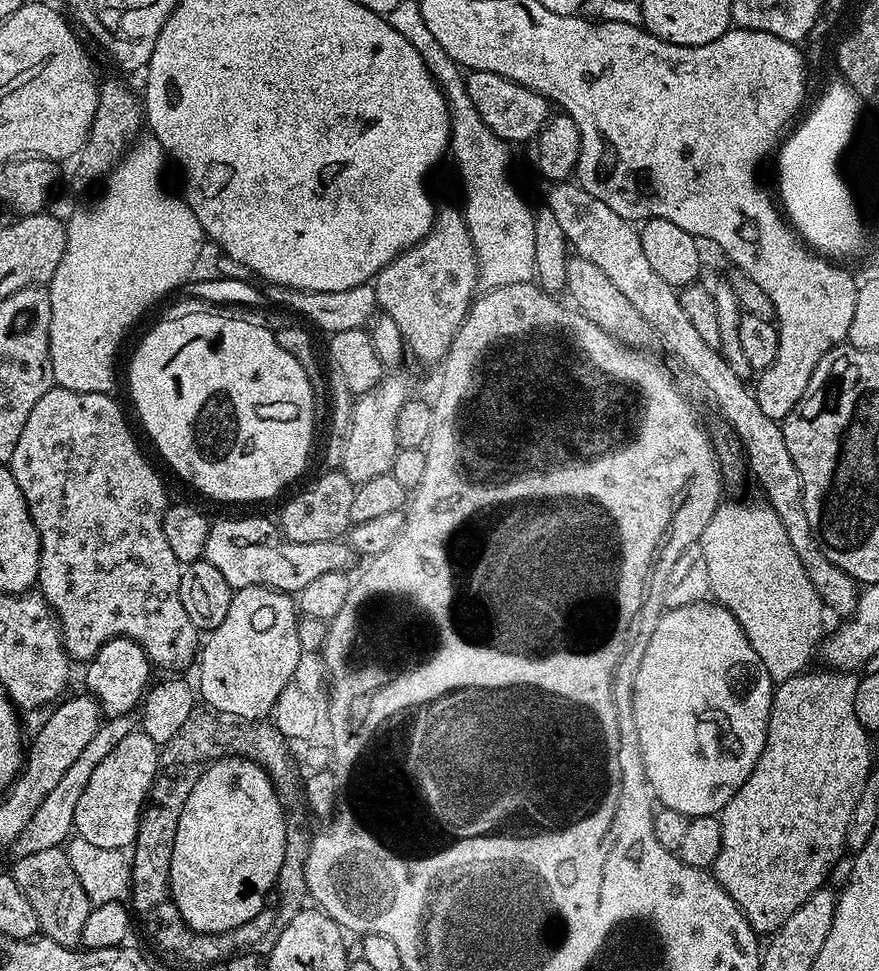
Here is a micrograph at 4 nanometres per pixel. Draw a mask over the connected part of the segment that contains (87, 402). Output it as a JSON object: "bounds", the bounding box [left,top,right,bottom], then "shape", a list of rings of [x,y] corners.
{"bounds":[10,386,202,669],"shape":[[[55,386],[38,398],[10,467],[40,539],[38,591],[52,607],[64,651],[73,661],[87,662],[106,642],[129,636],[157,669],[184,668],[197,659],[202,633],[190,622],[178,598],[181,563],[166,542],[164,515],[170,506],[168,492],[144,457],[115,395],[79,392]]]}

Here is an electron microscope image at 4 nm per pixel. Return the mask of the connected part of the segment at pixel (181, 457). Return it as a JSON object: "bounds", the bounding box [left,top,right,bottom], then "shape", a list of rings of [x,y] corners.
{"bounds":[128,311,318,504],"shape":[[[219,311],[188,312],[185,316],[172,316],[161,324],[156,324],[140,340],[132,361],[128,364],[128,392],[132,395],[132,404],[140,415],[140,424],[148,431],[154,447],[160,456],[185,480],[193,484],[204,496],[212,500],[233,500],[236,504],[244,504],[247,500],[272,500],[287,484],[292,484],[304,472],[308,464],[308,455],[312,452],[312,431],[316,428],[318,417],[314,394],[310,390],[310,378],[306,378],[306,370],[294,358],[294,354],[286,354],[282,346],[278,346],[276,334],[263,326],[252,326],[239,315],[219,316]]]}

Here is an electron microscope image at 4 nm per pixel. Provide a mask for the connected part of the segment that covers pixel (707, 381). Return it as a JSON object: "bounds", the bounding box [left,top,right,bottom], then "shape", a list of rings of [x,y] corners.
{"bounds":[543,180,858,618],"shape":[[[570,180],[553,181],[544,187],[543,203],[553,211],[575,255],[594,263],[606,274],[606,278],[610,278],[610,282],[642,315],[649,329],[660,336],[663,344],[684,363],[685,370],[692,372],[693,378],[712,395],[717,410],[724,415],[721,417],[740,439],[747,471],[751,475],[753,472],[760,479],[764,487],[763,499],[772,507],[774,514],[778,514],[778,522],[782,522],[786,538],[790,538],[790,546],[794,546],[794,554],[798,554],[810,582],[814,582],[814,590],[818,590],[825,609],[829,613],[837,612],[840,618],[851,616],[856,611],[858,585],[851,576],[834,566],[826,554],[822,554],[820,543],[810,530],[810,521],[806,519],[806,510],[800,500],[802,482],[794,466],[794,458],[790,458],[790,450],[786,450],[783,427],[774,418],[769,418],[762,406],[758,406],[755,391],[749,385],[748,388],[744,385],[745,377],[730,370],[719,349],[702,342],[689,316],[682,311],[677,291],[651,269],[643,253],[639,231],[604,202],[594,198],[579,183]]]}

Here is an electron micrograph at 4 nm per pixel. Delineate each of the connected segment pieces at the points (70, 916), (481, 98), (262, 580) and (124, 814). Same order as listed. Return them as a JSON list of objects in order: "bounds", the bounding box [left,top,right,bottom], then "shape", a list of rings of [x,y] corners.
[{"bounds":[10,847,94,949],"shape":[[[63,847],[41,850],[14,860],[12,866],[10,874],[14,882],[18,882],[18,890],[26,894],[30,906],[34,906],[34,914],[38,914],[40,932],[62,946],[75,949],[80,944],[82,926],[86,926],[86,918],[94,905],[79,882],[67,851]]]},{"bounds":[464,71,550,142],"shape":[[[469,71],[464,85],[470,94],[470,102],[474,102],[474,110],[478,110],[482,122],[486,122],[486,126],[490,126],[490,130],[494,130],[494,134],[498,134],[498,138],[509,142],[515,142],[515,140],[535,141],[540,131],[543,130],[544,123],[548,121],[550,115],[548,97],[521,84],[515,84],[513,80],[508,80],[504,76],[493,72]]]},{"bounds":[203,516,354,594],"shape":[[[240,516],[237,520],[220,520],[217,524],[215,521],[209,527],[203,559],[209,560],[221,572],[222,578],[226,578],[226,582],[233,590],[262,586],[276,588],[279,592],[299,594],[302,586],[314,582],[314,578],[318,578],[321,574],[348,572],[354,553],[352,545],[340,538],[326,542],[294,542],[285,538],[275,519],[267,520],[264,516]]]},{"bounds":[74,730,160,850],"shape":[[[142,730],[131,732],[98,762],[74,811],[75,835],[92,845],[128,850],[136,843],[140,817],[158,775],[160,748]]]}]

